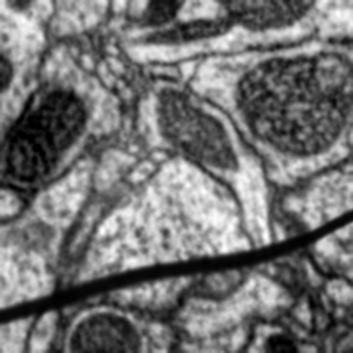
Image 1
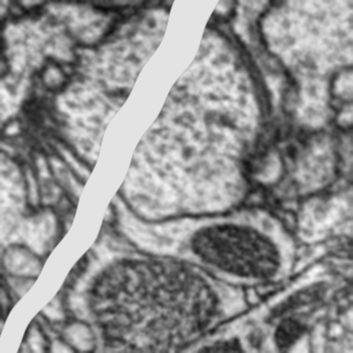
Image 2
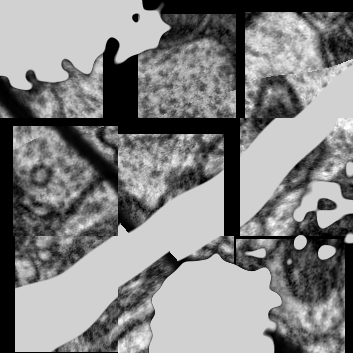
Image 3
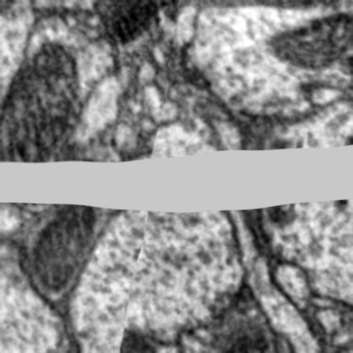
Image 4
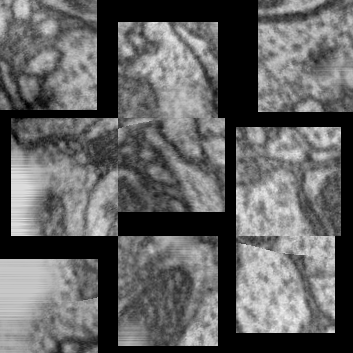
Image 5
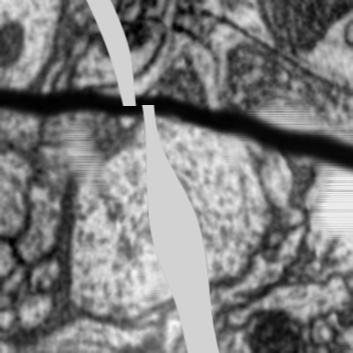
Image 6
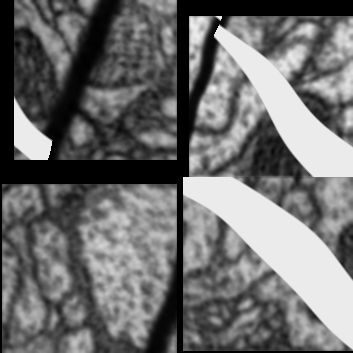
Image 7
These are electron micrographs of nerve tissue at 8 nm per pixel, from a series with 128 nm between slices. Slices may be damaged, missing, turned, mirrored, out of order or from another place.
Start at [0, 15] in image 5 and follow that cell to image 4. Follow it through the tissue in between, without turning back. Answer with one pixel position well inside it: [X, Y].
[103, 108]

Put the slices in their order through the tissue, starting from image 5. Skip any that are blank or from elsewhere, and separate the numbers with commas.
5, 4, 3, 1, 2, 6, 7

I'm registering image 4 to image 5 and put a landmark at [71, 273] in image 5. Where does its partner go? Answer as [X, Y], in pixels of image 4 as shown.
[235, 260]

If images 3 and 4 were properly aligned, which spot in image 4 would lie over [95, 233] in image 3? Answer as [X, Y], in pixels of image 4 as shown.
[307, 76]

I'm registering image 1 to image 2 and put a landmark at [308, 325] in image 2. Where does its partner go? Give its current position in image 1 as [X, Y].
[147, 4]

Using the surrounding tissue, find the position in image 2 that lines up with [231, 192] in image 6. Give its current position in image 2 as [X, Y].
[146, 181]

